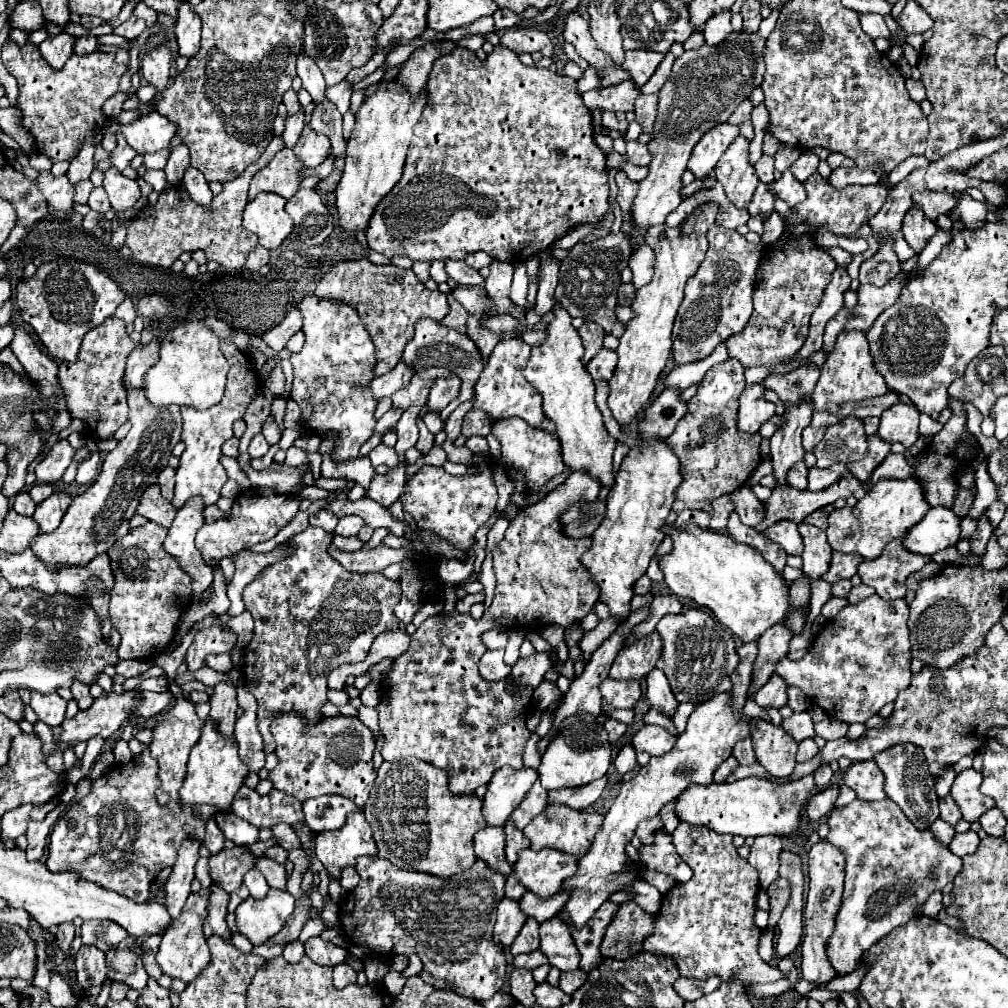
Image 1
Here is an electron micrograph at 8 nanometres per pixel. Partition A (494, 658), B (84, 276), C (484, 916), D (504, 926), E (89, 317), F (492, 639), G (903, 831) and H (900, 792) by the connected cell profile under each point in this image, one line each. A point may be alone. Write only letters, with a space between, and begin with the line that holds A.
A
B E
C
D
F
G
H

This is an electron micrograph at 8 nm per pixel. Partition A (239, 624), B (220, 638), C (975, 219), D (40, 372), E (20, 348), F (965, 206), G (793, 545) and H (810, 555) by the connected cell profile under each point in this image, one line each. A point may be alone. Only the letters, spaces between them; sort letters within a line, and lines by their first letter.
A
B
C F
D E
G
H

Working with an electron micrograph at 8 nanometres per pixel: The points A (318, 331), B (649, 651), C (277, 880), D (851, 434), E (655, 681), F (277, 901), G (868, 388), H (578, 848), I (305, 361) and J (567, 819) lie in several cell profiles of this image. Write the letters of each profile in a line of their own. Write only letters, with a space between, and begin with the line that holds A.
A I
B
C
D
E
F
G
H J

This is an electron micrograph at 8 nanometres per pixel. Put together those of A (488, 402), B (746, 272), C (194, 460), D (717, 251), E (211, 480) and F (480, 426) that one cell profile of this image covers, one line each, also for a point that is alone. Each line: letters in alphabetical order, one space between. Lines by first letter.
A
B D
C E
F

